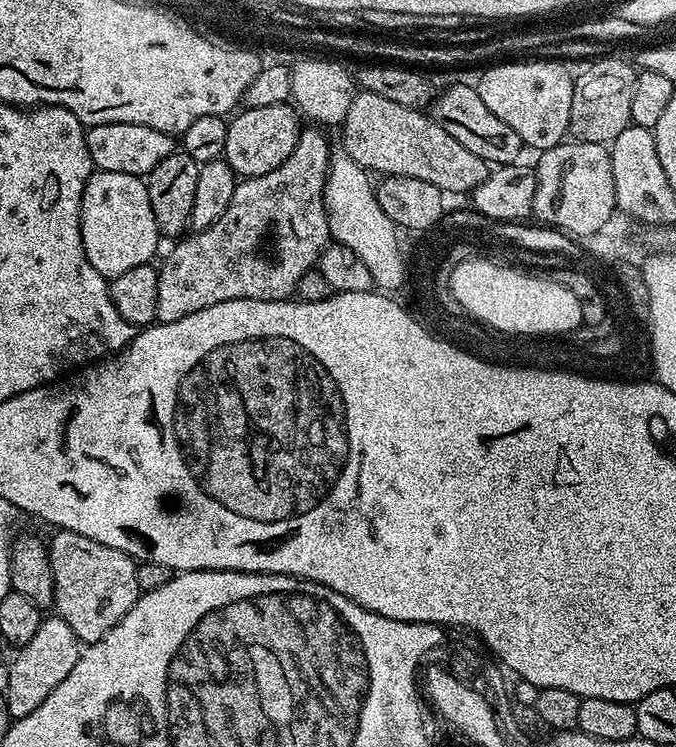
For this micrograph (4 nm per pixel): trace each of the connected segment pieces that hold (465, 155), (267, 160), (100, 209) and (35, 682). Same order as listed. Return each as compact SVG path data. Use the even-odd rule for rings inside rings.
M357 91L342 123L343 151L369 173L422 178L422 182L438 186L445 194L471 194L488 177L489 165L452 138L431 115L424 114L414 108L398 106L398 102L382 98L382 94Z
M288 102L237 111L228 120L228 133L222 159L240 178L270 174L270 170L282 166L282 162L290 158L302 131L299 119L301 120L301 117L297 109Z
M93 171L82 194L80 229L90 266L105 278L126 274L126 270L132 270L134 266L152 264L152 255L162 243L160 227L154 222L147 183L134 174Z
M57 614L50 615L41 619L38 626L38 634L30 638L17 652L16 657L12 660L12 665L8 668L8 689L2 692L2 698L8 704L8 709L13 720L26 718L33 710L38 710L42 702L46 702L46 697L50 695L50 690L74 670L74 662L78 662L82 651L82 643L75 636L70 626L63 621L62 617Z

